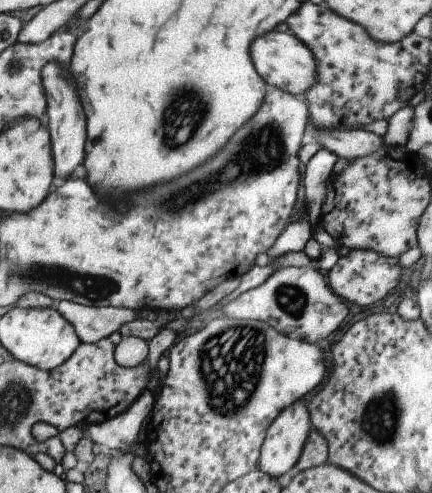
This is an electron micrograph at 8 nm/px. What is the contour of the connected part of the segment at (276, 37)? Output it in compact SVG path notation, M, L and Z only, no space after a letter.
M276 29L271 30L271 34L263 34L255 38L255 42L251 44L251 60L257 74L263 78L267 86L287 91L304 100L307 90L315 86L315 78L319 76L315 54L311 52L311 48L305 46L296 36Z

